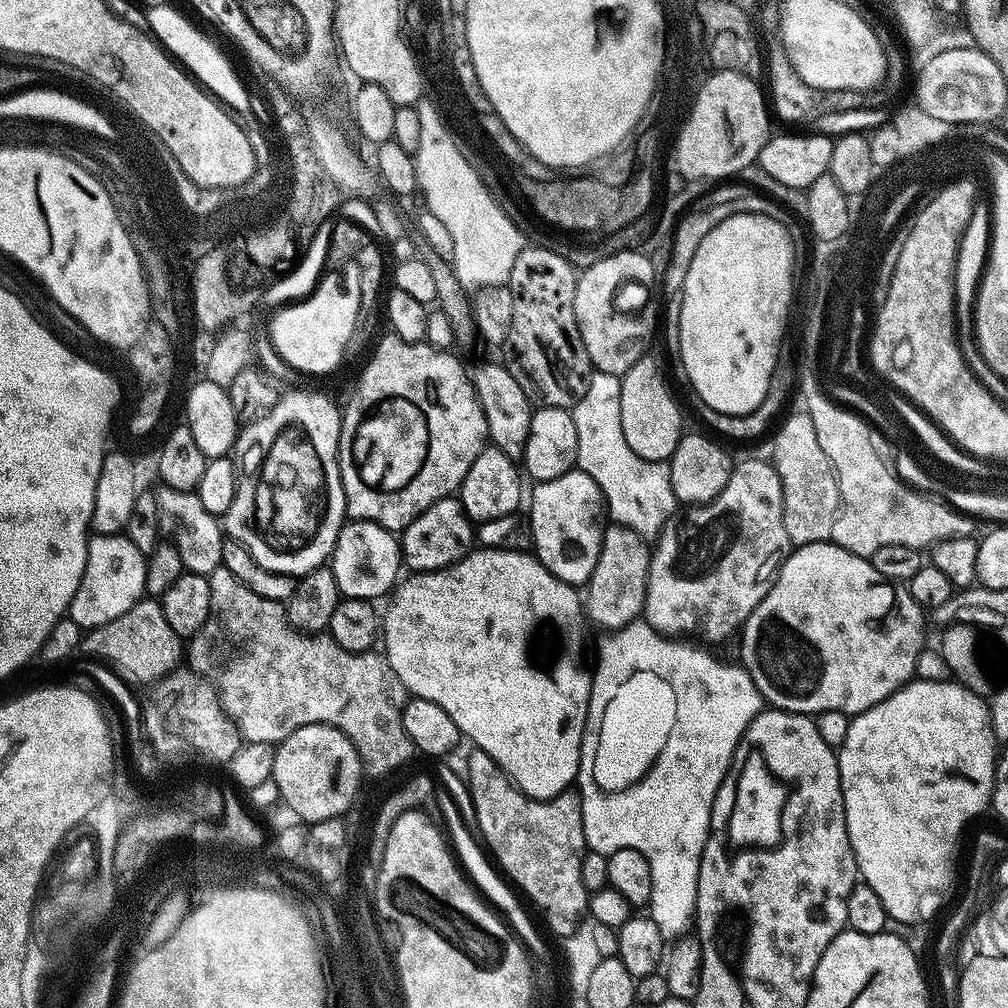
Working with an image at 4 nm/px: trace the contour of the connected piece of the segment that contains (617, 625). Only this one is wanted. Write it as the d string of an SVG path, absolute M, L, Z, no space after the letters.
M612 522L607 525L604 529L604 537L602 538L602 550L598 554L598 566L594 566L594 574L592 575L591 580L588 581L586 585L586 591L588 591L588 596L586 592L586 616L589 621L592 620L596 624L601 624L604 627L604 630L622 630L626 625L633 623L643 613L644 610L644 599L646 598L646 590L648 589L648 567L652 561L650 555L650 544L643 540L638 533L635 532L635 527L625 526L620 522Z

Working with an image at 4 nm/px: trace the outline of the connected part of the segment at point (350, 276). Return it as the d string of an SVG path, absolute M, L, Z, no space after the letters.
M355 259L341 268L325 271L307 296L281 307L275 313L277 316L271 317L270 339L277 354L296 372L313 372L320 376L323 372L334 371L343 362L344 351L349 351L359 305L358 266Z

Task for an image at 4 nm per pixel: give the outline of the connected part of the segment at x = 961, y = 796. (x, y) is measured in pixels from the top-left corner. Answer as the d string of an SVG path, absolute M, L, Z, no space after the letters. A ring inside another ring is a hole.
M913 679L911 682L904 685L903 688L898 689L894 694L890 694L882 702L878 702L870 710L860 712L850 719L850 730L846 730L846 742L842 742L842 746L838 749L838 759L840 762L840 785L842 786L842 798L844 799L844 813L846 814L846 826L848 827L848 837L850 838L850 846L856 855L856 867L858 869L858 876L863 883L870 886L870 890L874 890L874 894L878 894L878 898L882 898L882 906L886 906L889 917L891 919L902 922L909 926L920 924L923 920L928 920L940 907L944 904L944 899L952 892L952 879L956 876L956 843L960 840L960 835L964 832L964 827L979 814L985 807L986 809L992 802L992 787L996 785L996 765L998 763L998 741L995 734L992 732L991 714L989 712L989 705L986 703L985 697L976 696L968 688L951 679L943 680L942 682L926 682L925 680Z

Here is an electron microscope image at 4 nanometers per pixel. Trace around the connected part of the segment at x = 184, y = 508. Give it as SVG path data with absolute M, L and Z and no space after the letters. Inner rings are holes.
M159 487L156 492L158 522L161 535L173 543L187 571L208 575L221 567L224 532L217 517L210 515L202 500L191 492Z

